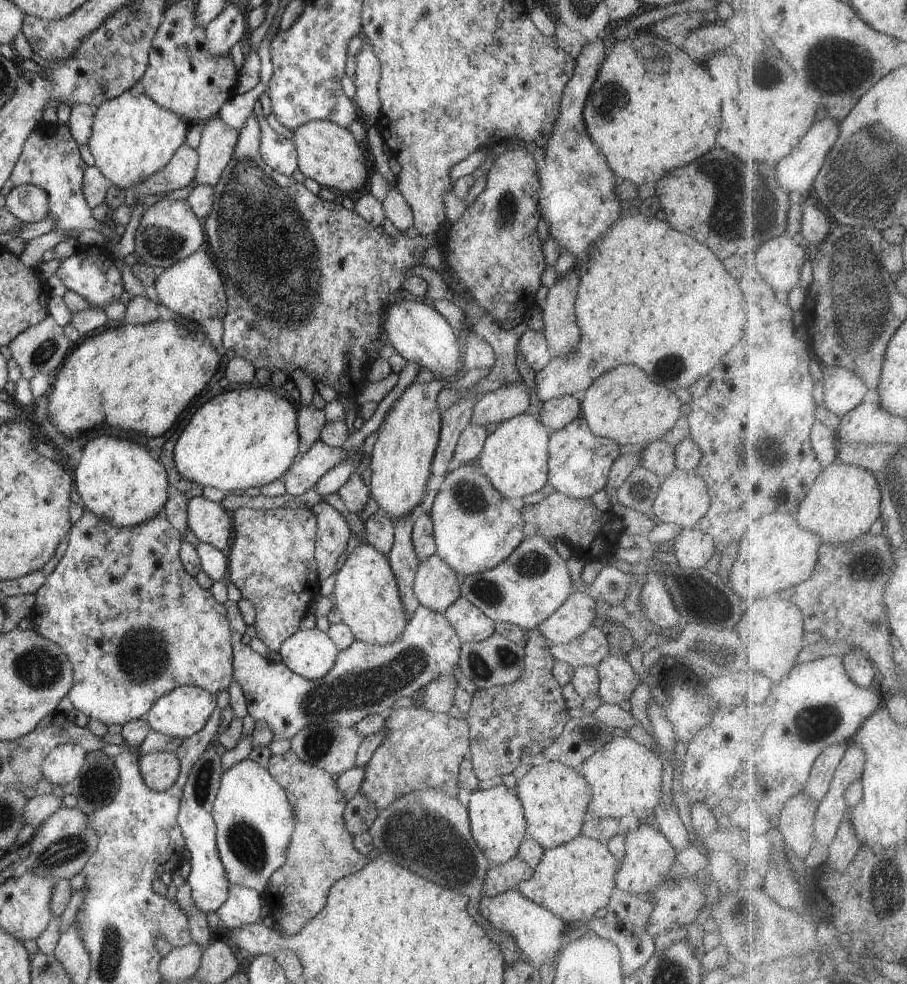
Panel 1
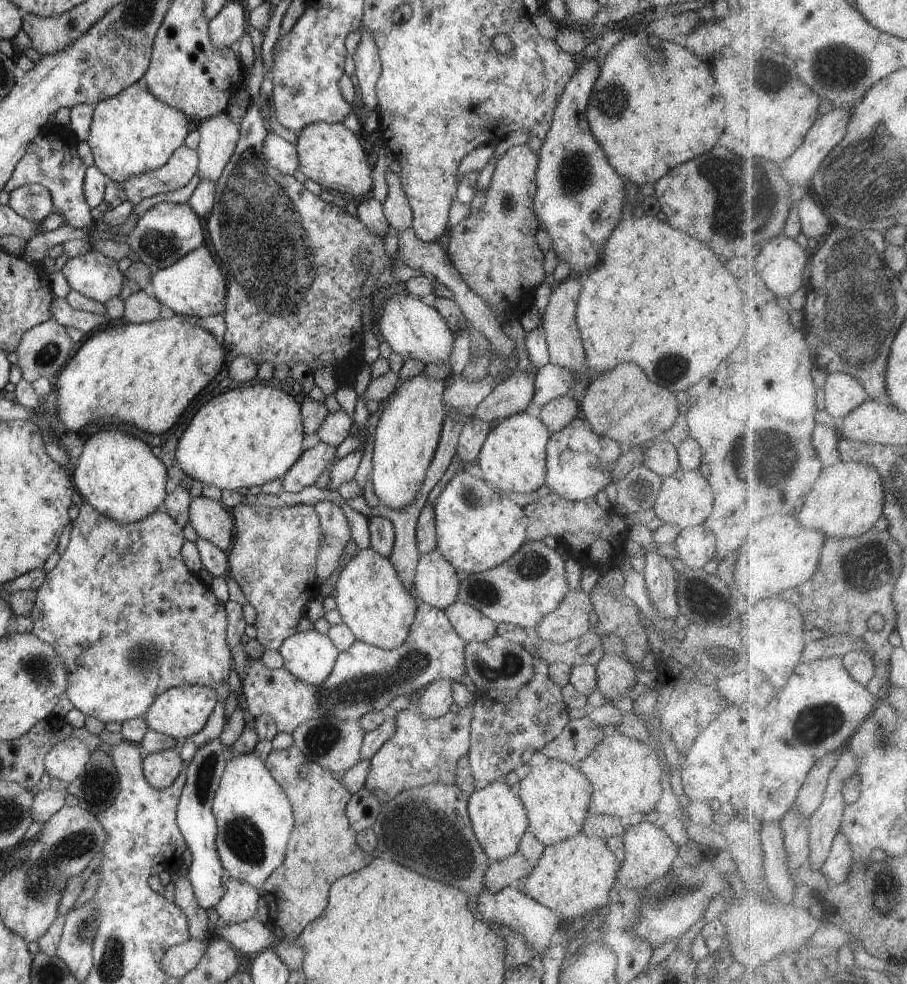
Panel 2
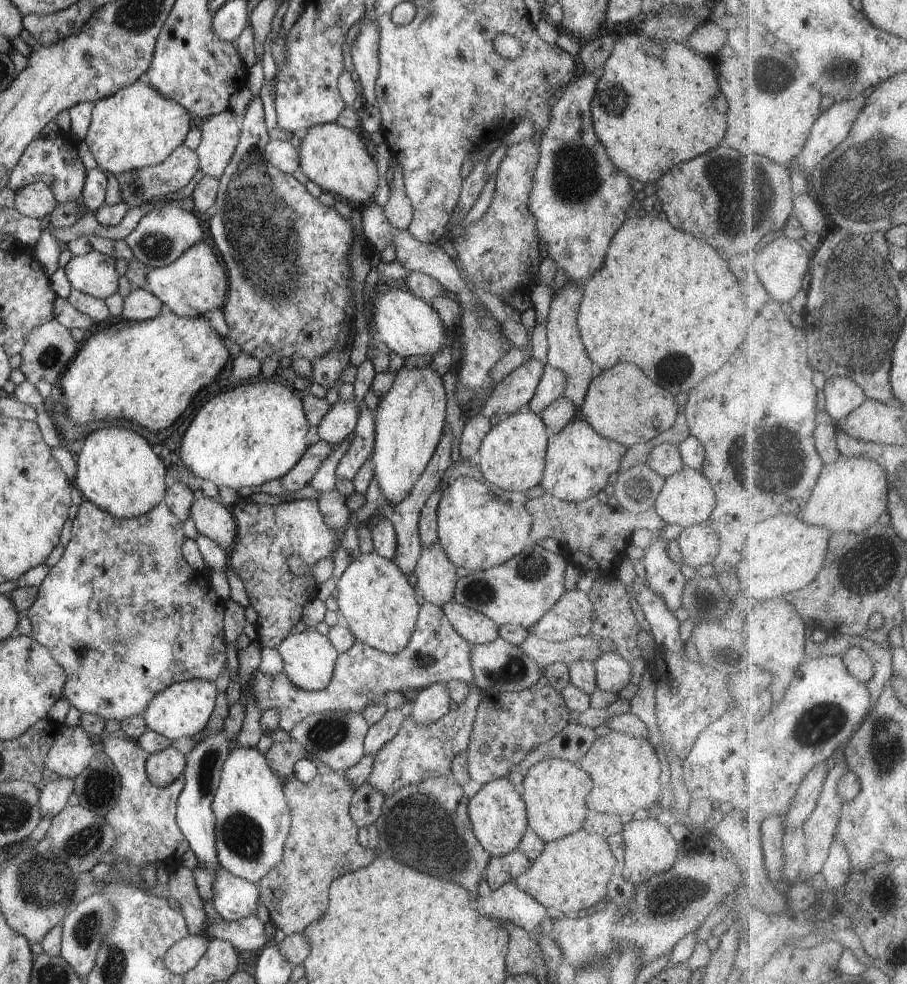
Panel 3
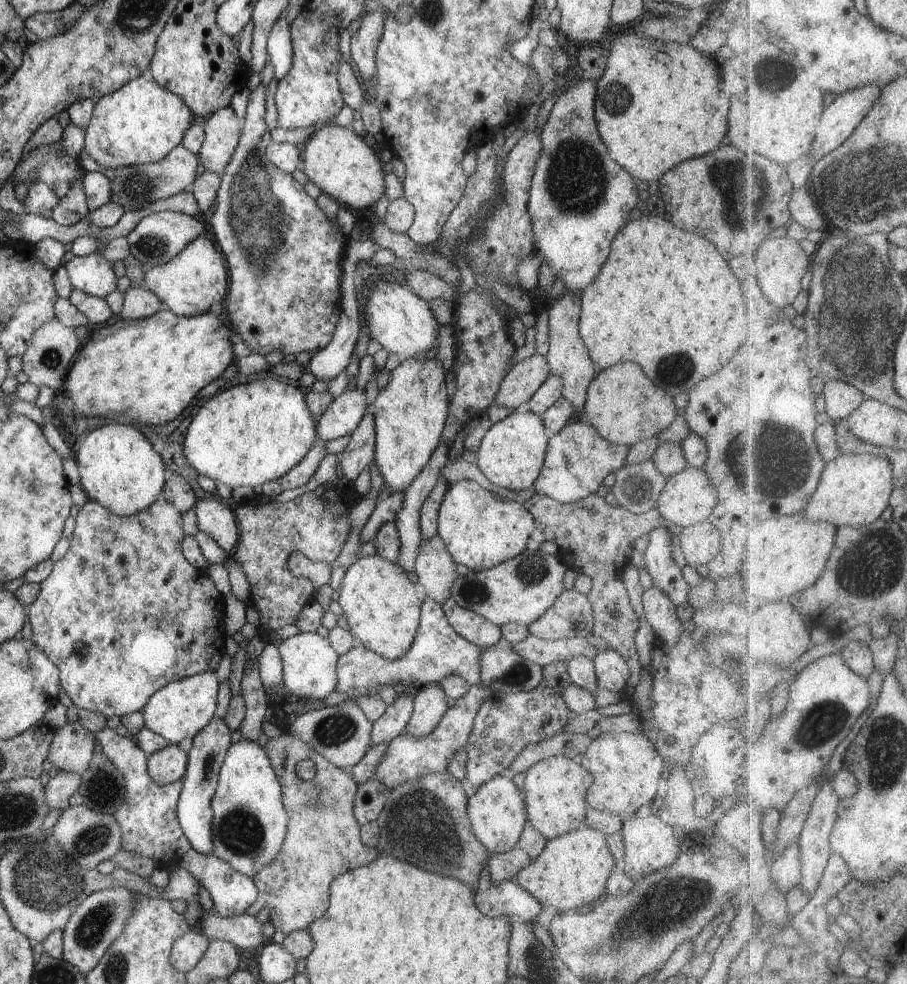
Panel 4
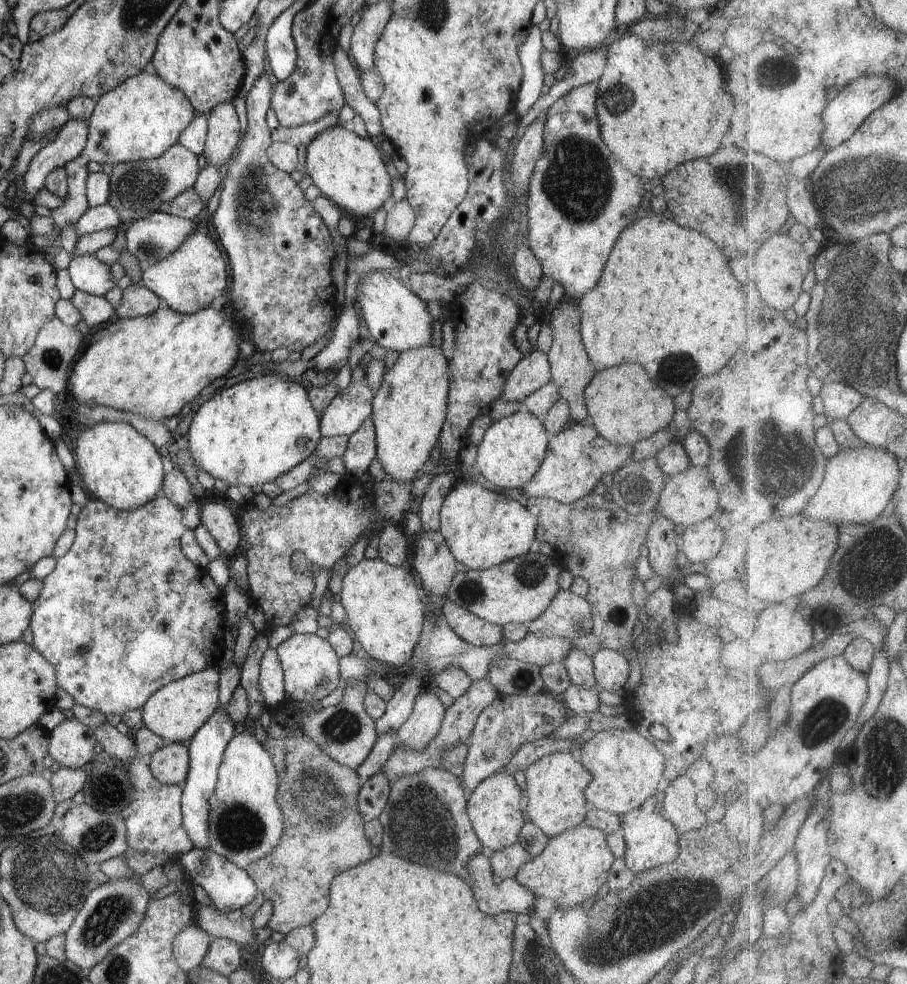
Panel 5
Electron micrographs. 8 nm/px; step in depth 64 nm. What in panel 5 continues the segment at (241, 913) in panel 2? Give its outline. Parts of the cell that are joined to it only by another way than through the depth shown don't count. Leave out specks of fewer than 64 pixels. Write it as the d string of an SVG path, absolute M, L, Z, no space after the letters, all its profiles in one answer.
M191 848L182 854L180 864L187 872L190 882L193 885L200 884L208 892L214 908L219 911L226 913L227 911L241 910L243 906L250 904L258 894L257 886L246 870L238 868L232 861L216 854L210 849Z

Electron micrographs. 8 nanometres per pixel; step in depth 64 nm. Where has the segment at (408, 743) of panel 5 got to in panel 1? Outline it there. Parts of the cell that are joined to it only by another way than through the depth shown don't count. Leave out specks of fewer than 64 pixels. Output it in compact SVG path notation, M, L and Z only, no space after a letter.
M452 673L437 676L424 688L422 708L435 713L448 713L448 710L455 704L457 688L457 678Z

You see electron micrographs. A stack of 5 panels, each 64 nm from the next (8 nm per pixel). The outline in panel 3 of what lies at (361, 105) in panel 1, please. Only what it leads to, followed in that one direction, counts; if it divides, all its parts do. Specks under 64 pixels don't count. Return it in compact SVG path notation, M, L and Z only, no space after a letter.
M362 22L360 33L351 46L354 72L359 76L360 88L366 104L374 105L375 82L379 73L379 28L376 23Z

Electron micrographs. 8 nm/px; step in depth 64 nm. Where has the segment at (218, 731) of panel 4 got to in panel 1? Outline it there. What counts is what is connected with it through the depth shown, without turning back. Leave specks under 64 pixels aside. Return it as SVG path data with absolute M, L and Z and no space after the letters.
M209 746L202 756L194 763L183 788L180 810L177 816L178 824L185 838L185 848L190 853L190 868L188 886L191 888L193 903L197 910L203 913L216 912L229 897L229 882L225 878L225 868L219 857L217 847L217 826L213 819L212 807L218 794L221 781L221 748Z

